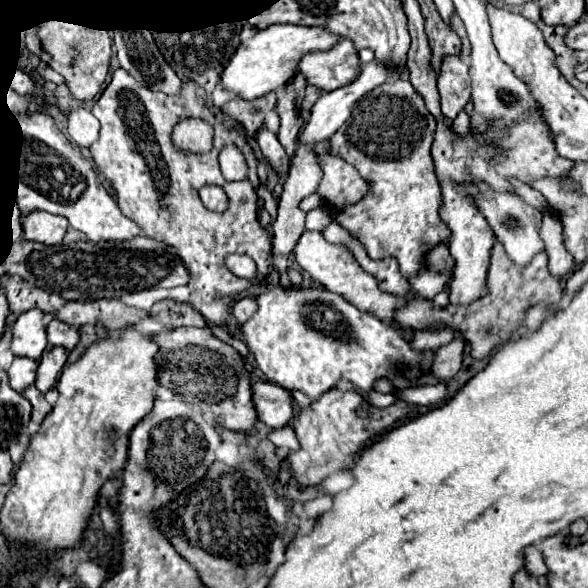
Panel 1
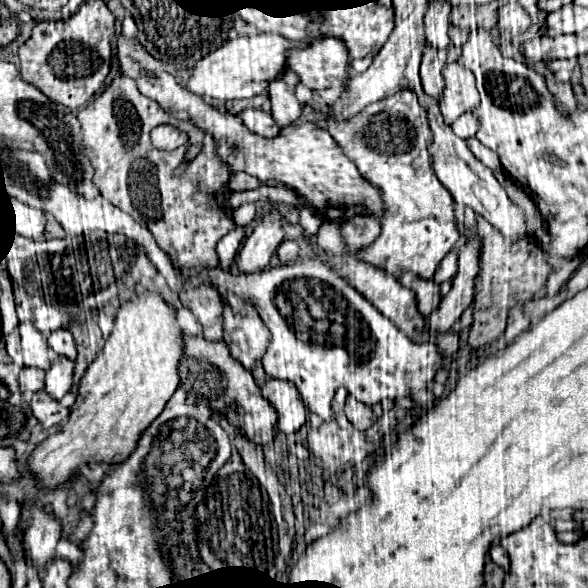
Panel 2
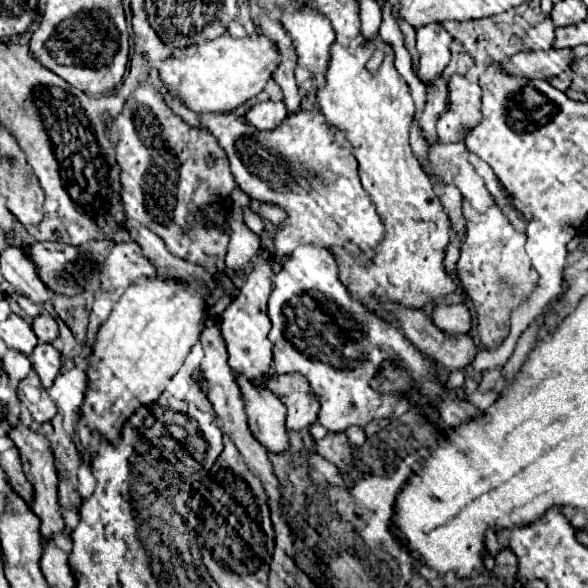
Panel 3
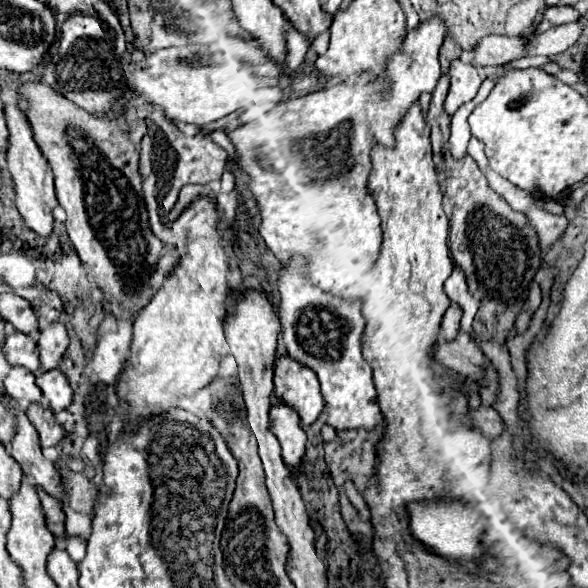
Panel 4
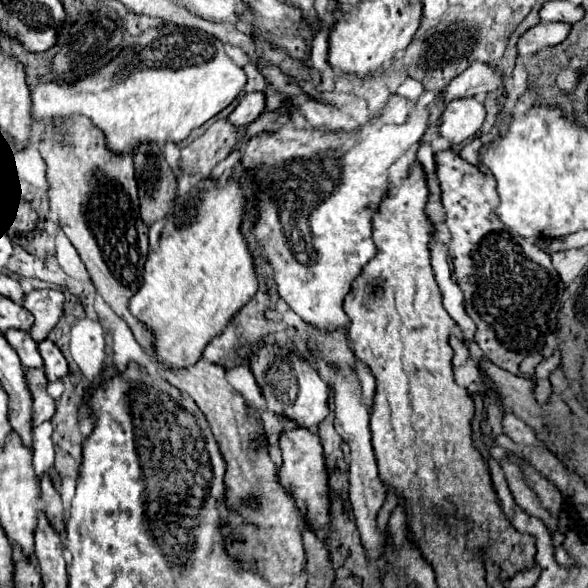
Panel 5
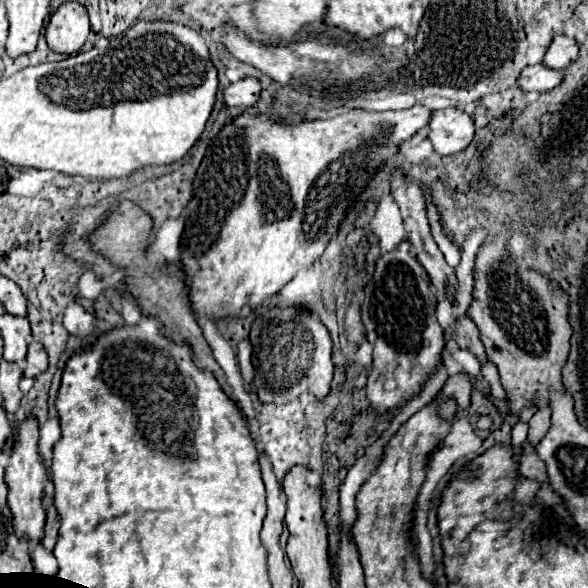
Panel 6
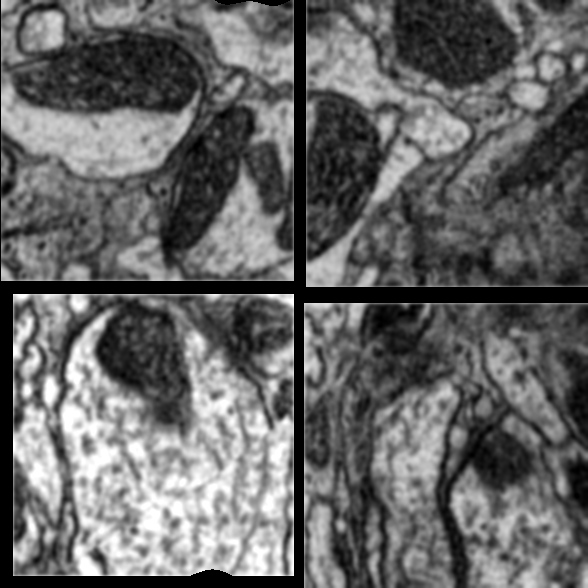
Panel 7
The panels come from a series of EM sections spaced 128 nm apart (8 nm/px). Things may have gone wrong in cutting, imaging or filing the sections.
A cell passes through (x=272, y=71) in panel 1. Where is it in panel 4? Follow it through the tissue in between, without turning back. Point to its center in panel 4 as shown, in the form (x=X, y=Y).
(x=199, y=86)

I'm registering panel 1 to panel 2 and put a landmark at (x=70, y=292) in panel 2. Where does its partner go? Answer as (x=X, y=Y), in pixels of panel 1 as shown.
(x=74, y=286)

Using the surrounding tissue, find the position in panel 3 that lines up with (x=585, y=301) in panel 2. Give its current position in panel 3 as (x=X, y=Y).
(x=581, y=304)

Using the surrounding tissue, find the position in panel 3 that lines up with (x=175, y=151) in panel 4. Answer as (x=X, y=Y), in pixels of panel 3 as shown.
(x=179, y=158)

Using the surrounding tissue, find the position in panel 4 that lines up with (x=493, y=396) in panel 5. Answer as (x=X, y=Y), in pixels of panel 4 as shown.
(x=485, y=388)

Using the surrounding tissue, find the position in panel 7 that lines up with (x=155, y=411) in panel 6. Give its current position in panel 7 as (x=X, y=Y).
(x=157, y=408)

